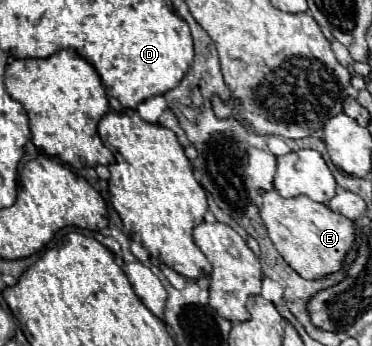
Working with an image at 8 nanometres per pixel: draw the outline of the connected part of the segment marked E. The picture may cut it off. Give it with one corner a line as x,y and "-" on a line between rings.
264,191
260,217
274,247
298,275
304,275
304,279
320,279
338,271
354,243
354,223
350,219
304,195
286,199
276,191

